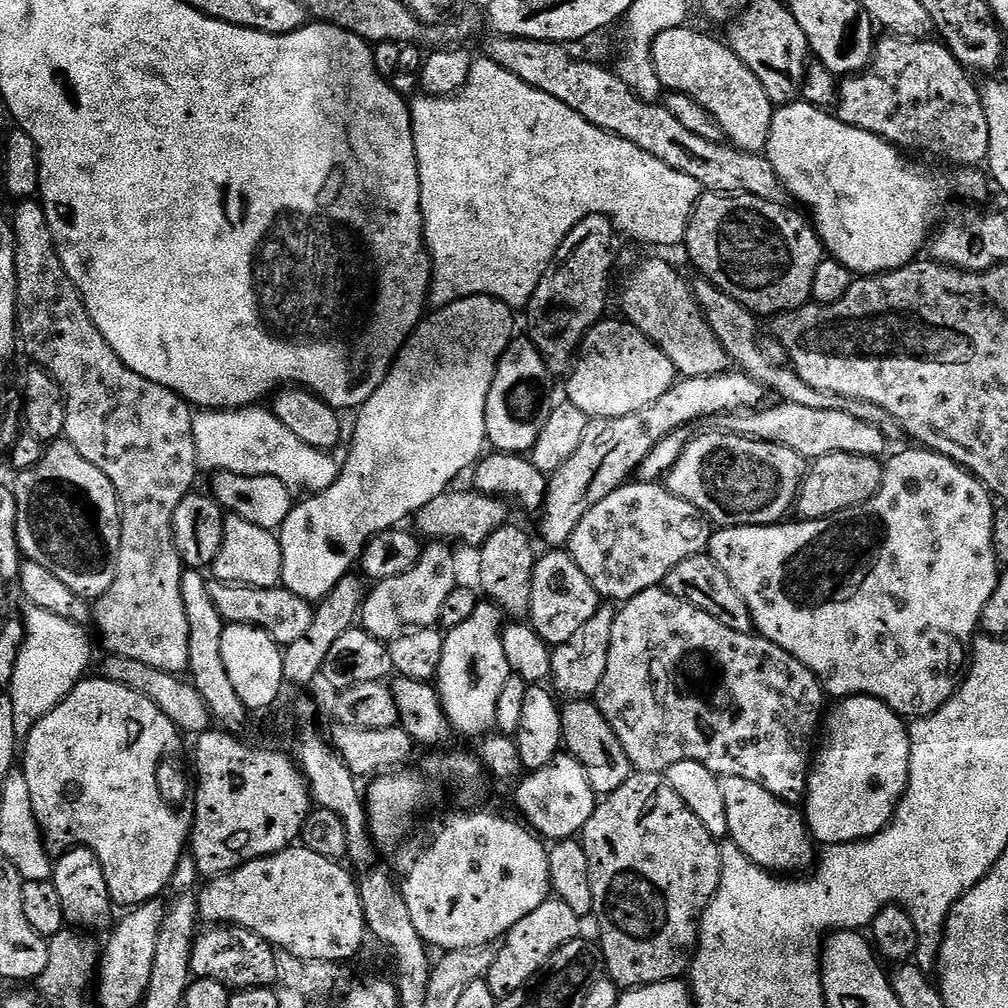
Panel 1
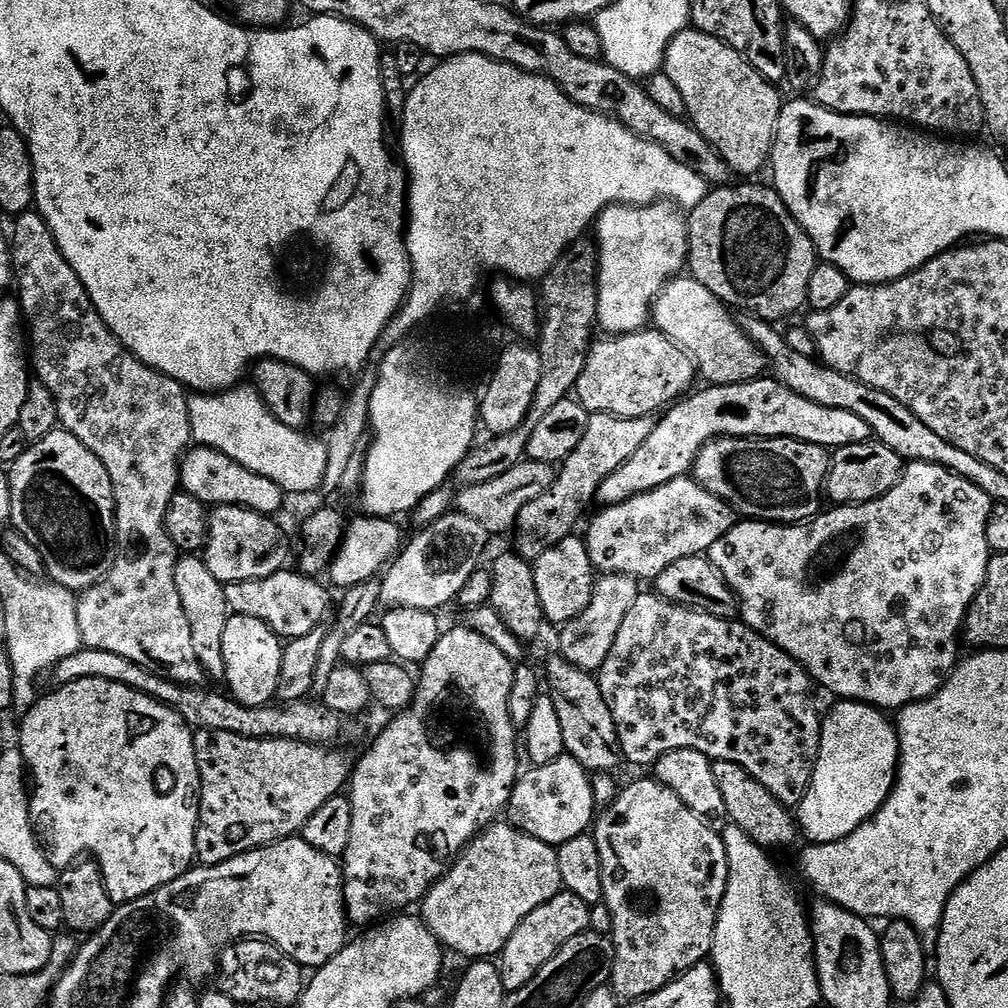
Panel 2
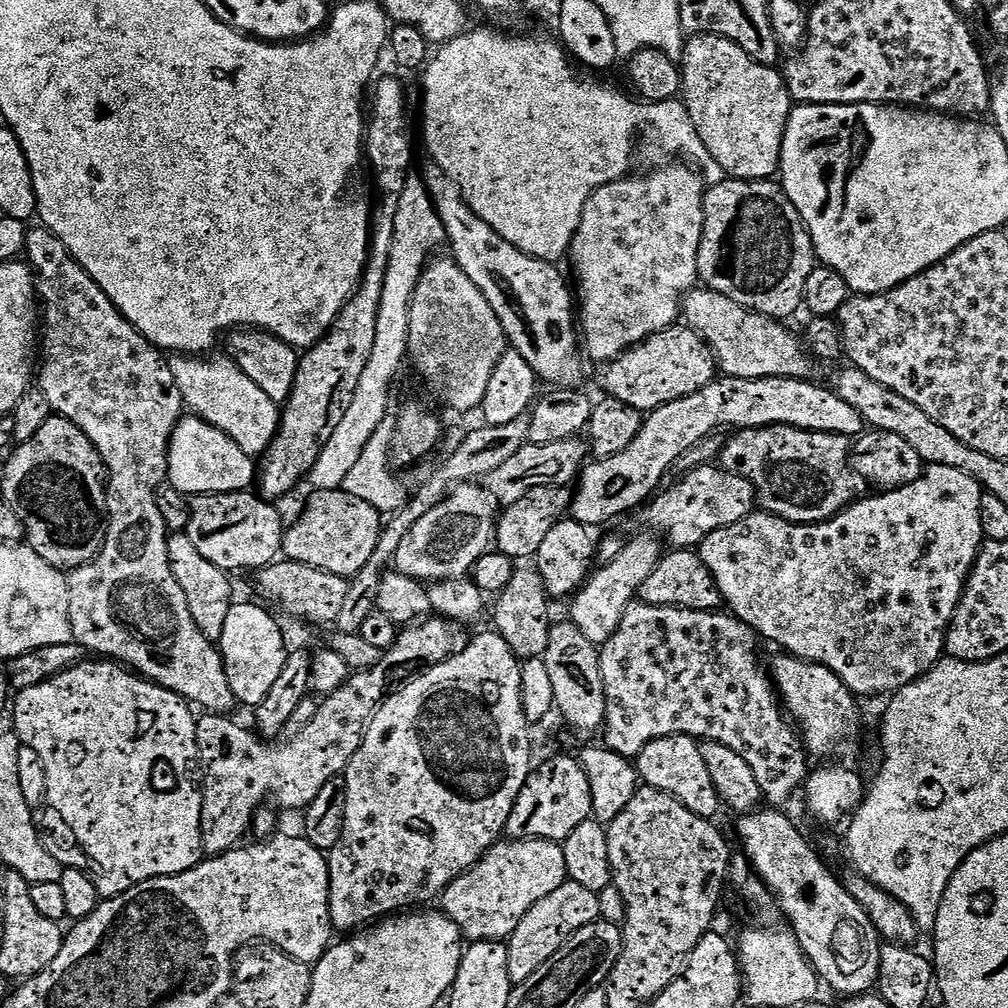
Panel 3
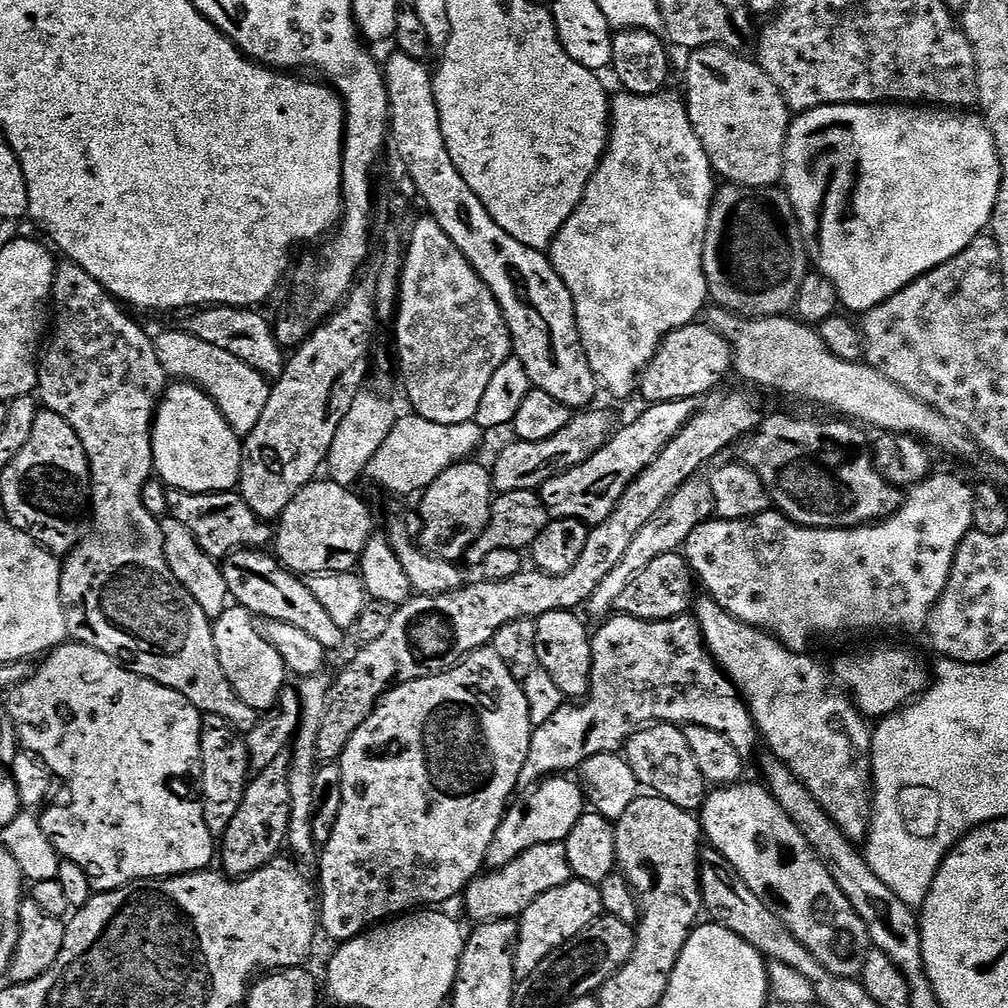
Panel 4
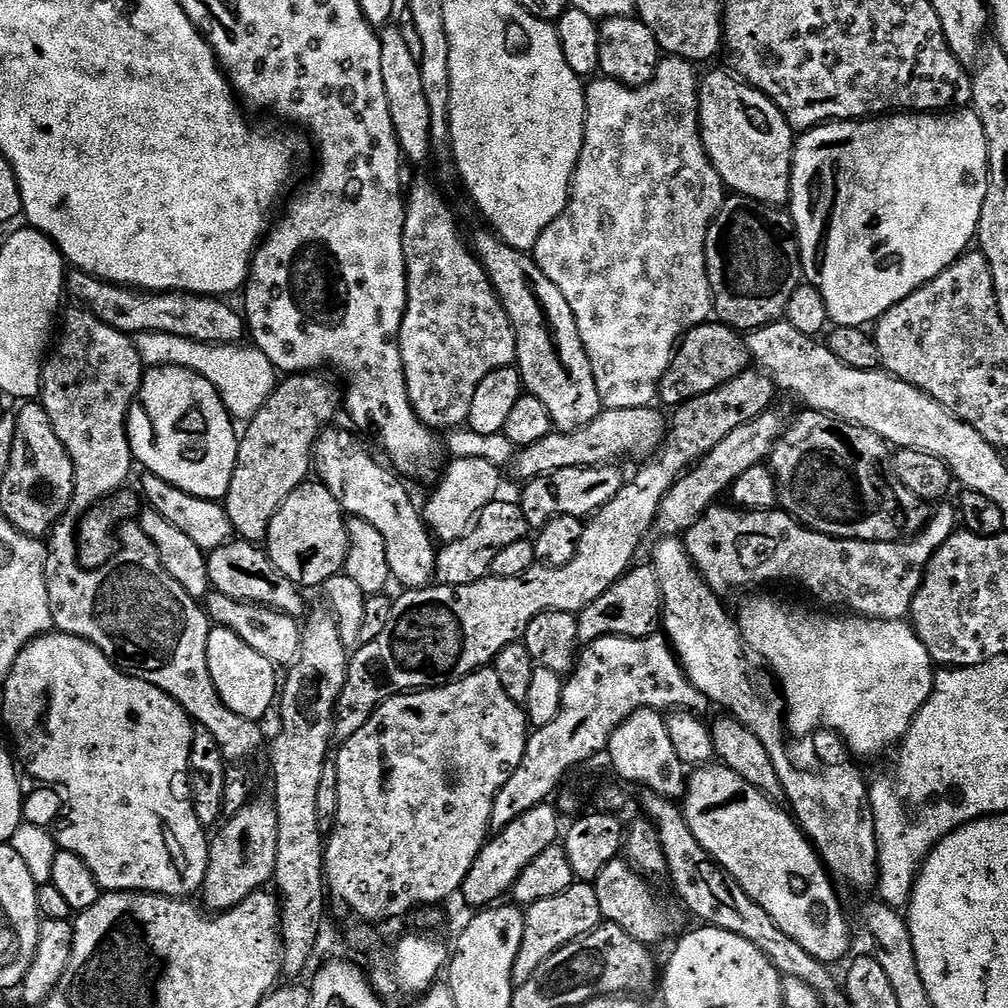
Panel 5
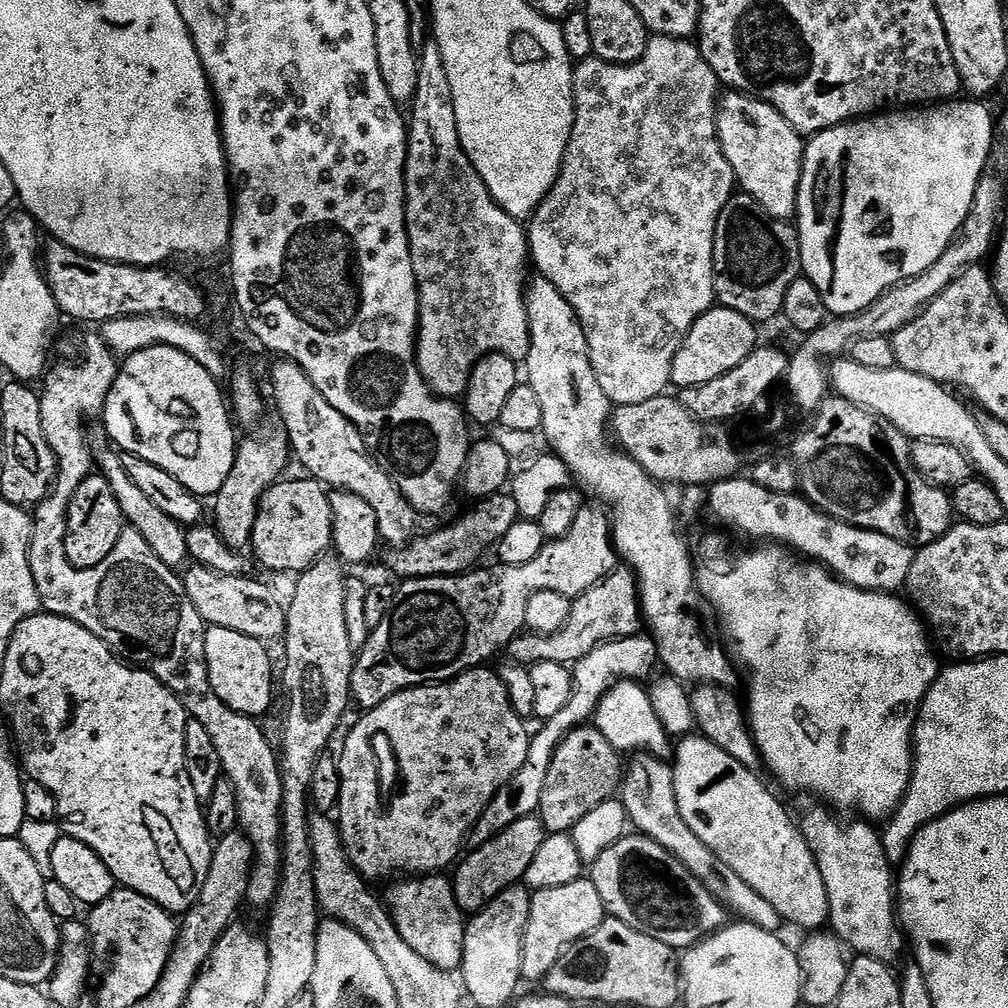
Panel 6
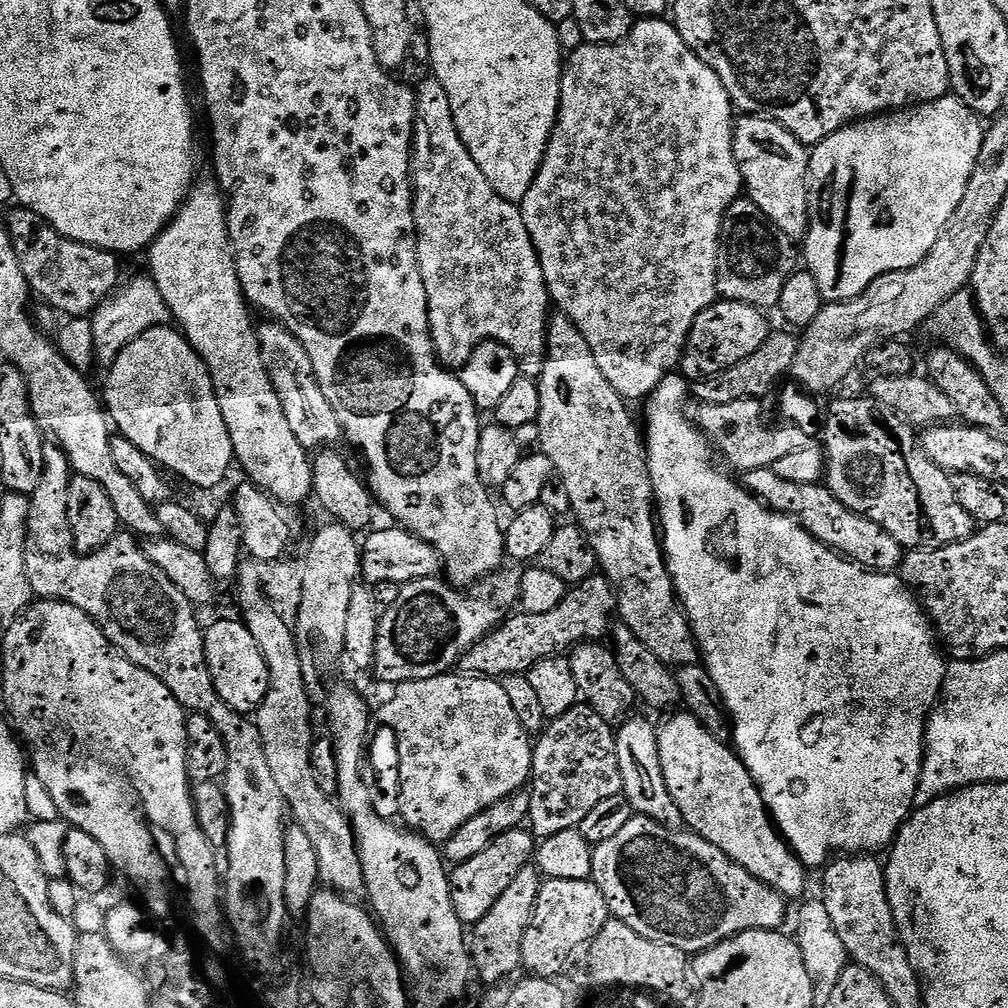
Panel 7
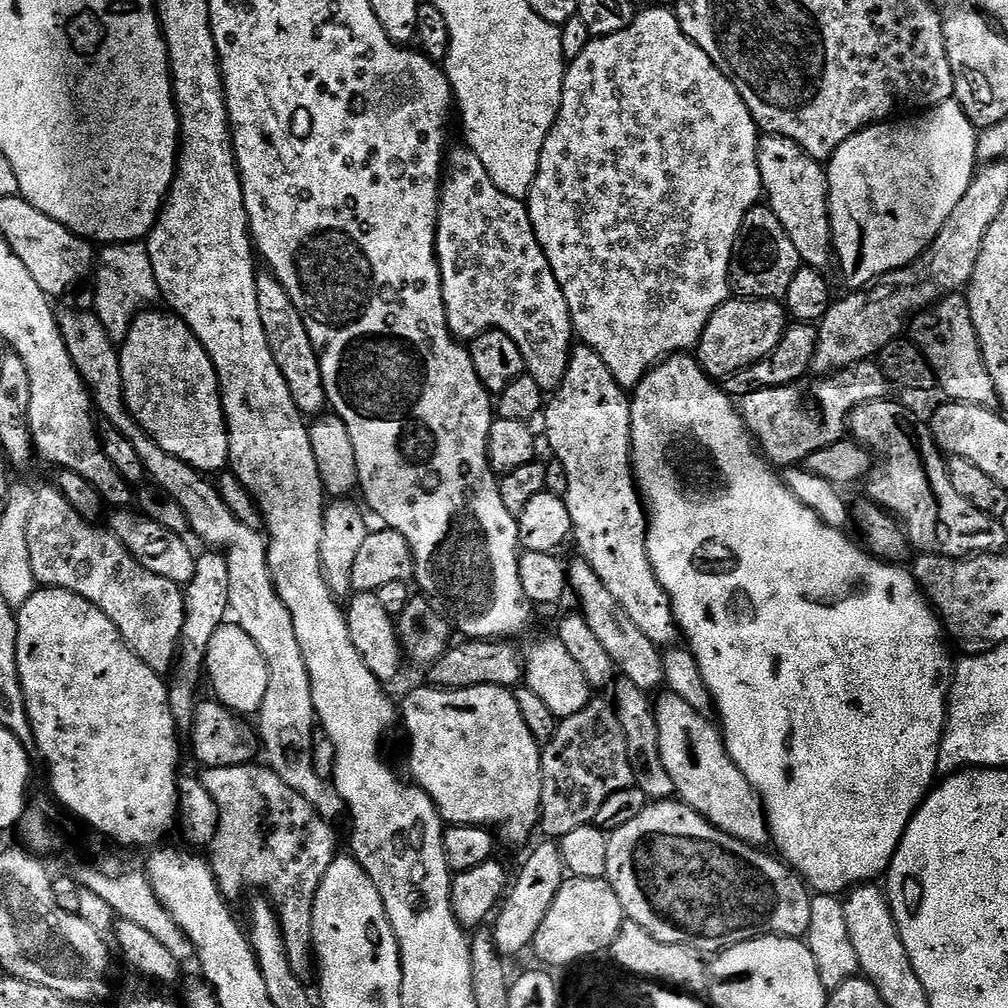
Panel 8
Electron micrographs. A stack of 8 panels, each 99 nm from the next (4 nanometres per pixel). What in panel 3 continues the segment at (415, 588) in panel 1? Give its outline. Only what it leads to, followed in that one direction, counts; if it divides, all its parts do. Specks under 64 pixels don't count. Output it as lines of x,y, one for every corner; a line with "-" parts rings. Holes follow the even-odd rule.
475,483
461,485
414,525
398,548
395,571
419,582
462,580
471,573
494,540
494,504
487,491
478,487

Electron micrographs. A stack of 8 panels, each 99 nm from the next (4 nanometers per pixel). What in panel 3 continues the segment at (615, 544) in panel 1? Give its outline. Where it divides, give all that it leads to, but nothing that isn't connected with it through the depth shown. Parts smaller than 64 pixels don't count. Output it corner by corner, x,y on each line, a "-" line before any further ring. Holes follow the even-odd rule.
715,463
685,471
683,475
684,477
677,484
669,483
643,509
645,522
654,531
661,532
672,543
673,549
699,549
710,534
726,526
734,526
753,515
757,499
755,492
752,491
752,484
748,480
730,475

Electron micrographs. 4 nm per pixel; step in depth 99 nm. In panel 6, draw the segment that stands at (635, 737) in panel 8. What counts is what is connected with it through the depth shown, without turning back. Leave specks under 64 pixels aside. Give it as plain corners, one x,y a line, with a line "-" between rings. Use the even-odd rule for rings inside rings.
647,754
633,755
627,761
626,775
622,781
622,799
628,811
631,827
639,835
649,836
654,842
658,842
658,846
674,853
729,909
752,908
752,916
756,916
756,912
760,912
760,896
756,893
752,900
748,900
748,896
744,896
744,888
740,888
742,877
732,880
734,870
730,870
730,866
716,868
719,858
697,838
690,826
686,826
678,810
672,769
664,763
661,757
-
724,876
728,876
728,880
724,880
-
716,880
724,880
724,884
716,884

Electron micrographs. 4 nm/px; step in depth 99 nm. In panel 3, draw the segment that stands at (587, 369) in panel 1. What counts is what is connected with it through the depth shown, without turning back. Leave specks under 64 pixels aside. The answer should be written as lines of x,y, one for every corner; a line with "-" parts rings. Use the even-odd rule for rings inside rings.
673,326
654,334
650,339
629,349
619,359
611,361
605,368
608,369
604,372
604,388
612,395
609,397
615,403
624,404
641,414
653,412
655,408
661,408
678,398
686,398
711,384
718,376
716,357
700,336
687,326

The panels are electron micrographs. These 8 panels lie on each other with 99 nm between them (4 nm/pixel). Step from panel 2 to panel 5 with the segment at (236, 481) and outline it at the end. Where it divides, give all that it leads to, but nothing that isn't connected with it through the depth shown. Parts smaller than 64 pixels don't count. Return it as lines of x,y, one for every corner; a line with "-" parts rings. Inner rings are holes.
161,364
149,367
145,371
138,400
141,405
144,403
144,412
148,415
149,422
152,423
152,436
144,429
143,418
133,415
129,421
133,457
139,463
141,460
149,473
157,475
158,478
188,492
191,496
213,501
227,497
238,458
241,437
232,425
233,413
229,412
213,384
189,368
174,364

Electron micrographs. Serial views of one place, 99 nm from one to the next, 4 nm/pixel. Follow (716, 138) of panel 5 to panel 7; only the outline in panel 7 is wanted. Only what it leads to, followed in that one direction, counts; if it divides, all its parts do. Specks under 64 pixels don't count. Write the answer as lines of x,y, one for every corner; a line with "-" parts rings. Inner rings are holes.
744,114
736,120
734,150
736,160
740,164
740,173
744,179
747,199
751,200
758,210
762,210
762,214
766,214
766,218
770,218
770,222
774,226
778,226
778,230
782,230
782,234
789,236
793,242
803,241
808,234
810,223
810,173
812,161
809,149
778,122
768,120
764,116

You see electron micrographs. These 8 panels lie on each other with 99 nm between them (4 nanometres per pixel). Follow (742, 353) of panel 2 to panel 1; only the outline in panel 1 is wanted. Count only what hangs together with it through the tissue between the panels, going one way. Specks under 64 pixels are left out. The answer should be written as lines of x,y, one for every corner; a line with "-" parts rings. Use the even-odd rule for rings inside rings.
644,260
624,280
624,289
620,292
620,308
623,319
632,324
650,342
662,350
670,362
674,362
677,373
685,376
717,376
719,372
729,371
730,361
722,342
714,334
704,319
690,284
687,284
664,260

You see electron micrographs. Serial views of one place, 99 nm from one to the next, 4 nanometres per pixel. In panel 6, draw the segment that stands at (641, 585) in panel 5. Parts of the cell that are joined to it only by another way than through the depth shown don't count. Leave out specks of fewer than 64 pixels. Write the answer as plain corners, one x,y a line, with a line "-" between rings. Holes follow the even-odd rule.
618,566
602,582
572,600
572,618
560,632
549,636
521,634
508,645
507,655
515,663
525,666
534,664
567,664
575,666
586,654
590,654
600,644
610,640
621,640
639,636
642,632
642,611
640,608
640,581
636,573
627,566

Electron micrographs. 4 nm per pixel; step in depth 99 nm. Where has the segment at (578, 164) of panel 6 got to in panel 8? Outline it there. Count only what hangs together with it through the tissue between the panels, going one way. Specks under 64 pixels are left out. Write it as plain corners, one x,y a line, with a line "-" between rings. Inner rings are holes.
671,7
637,11
626,30
589,39
586,50
582,50
582,54
578,54
578,58
567,65
560,109
542,146
538,174
530,186
526,203
534,234
566,298
573,333
584,346
594,349
602,362
606,362
606,370
610,370
621,388
635,388
640,379
661,360
695,349
714,310
729,300
728,271
734,242
738,238
742,218
746,218
749,210
761,203
764,190
756,158
757,143
758,129
746,102
742,102
742,94
734,90
730,78
726,78
722,70
718,70
718,66
714,66
704,51
680,29
676,13

